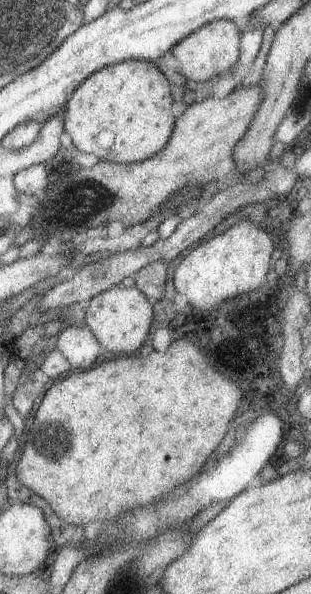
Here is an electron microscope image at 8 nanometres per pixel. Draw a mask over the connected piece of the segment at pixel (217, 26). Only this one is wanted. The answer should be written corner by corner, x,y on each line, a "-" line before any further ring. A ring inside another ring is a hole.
218,19
204,24
186,35
172,47
172,54
178,60
179,70
184,78
194,82
214,80
218,74
232,71
237,65
240,44
239,24
230,19

